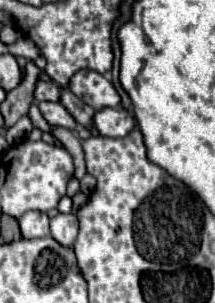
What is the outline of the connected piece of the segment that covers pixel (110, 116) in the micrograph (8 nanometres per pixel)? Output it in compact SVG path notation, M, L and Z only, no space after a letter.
M101 109L93 115L93 127L103 137L125 137L133 127L135 119L125 109Z

